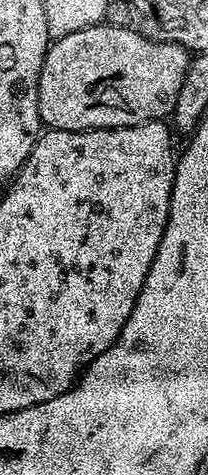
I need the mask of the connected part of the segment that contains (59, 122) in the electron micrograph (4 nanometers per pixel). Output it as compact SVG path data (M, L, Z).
M107 25L69 32L48 46L39 77L39 121L44 127L52 130L116 130L174 115L177 92L181 92L181 83L185 81L192 55L184 46L154 42L138 29Z

